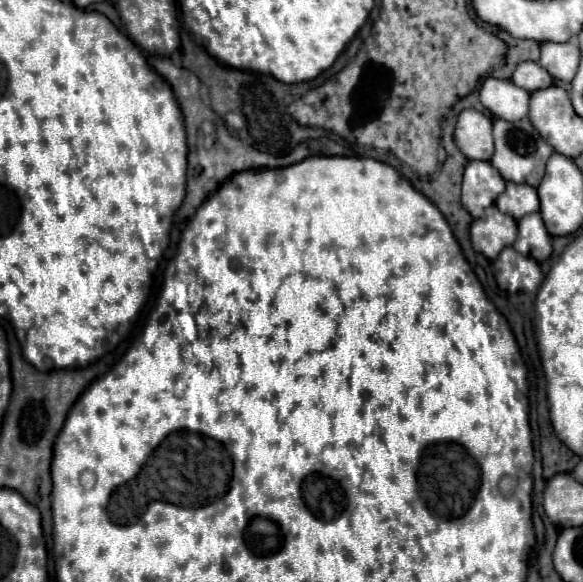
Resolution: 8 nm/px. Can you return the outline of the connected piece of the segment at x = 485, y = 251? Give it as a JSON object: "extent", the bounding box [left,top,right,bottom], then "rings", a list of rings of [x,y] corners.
{"extent":[471,205,517,259],"rings":[[[495,205],[485,211],[485,217],[473,221],[471,243],[473,249],[487,259],[495,259],[501,249],[511,247],[517,237],[517,221],[501,213]]]}

